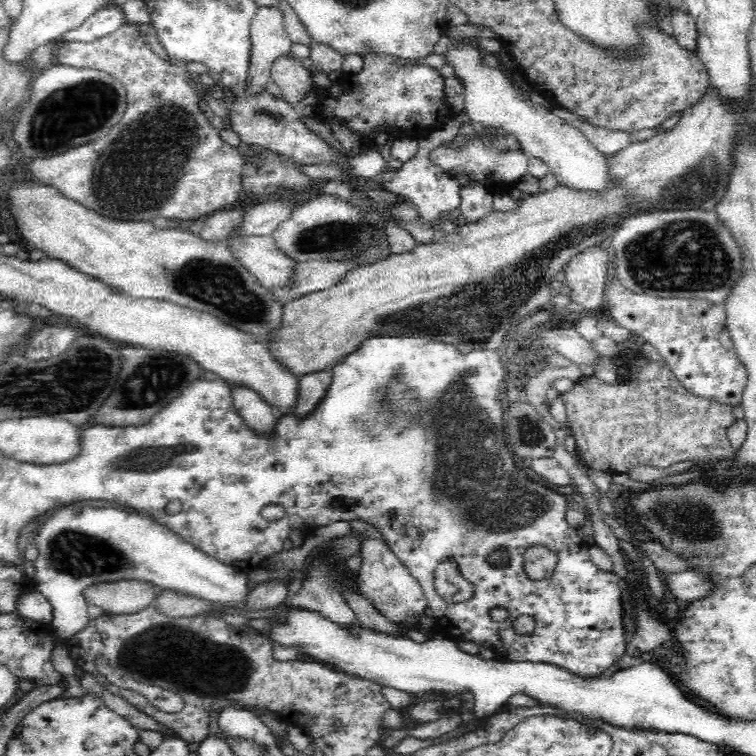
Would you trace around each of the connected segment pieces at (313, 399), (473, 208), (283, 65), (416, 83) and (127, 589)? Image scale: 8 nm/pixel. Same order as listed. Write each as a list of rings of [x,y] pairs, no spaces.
[[[322,370],[307,373],[299,380],[299,399],[296,410],[291,414],[298,421],[316,414],[332,382],[331,371]]]
[[[468,182],[459,188],[461,197],[460,212],[466,215],[469,222],[474,222],[482,216],[486,216],[493,210],[494,192],[484,184]]]
[[[290,55],[281,56],[271,68],[271,77],[280,88],[281,98],[295,107],[312,91],[310,74],[310,71],[302,67],[300,60]]]
[[[366,57],[364,68],[359,73],[341,73],[338,80],[323,90],[317,100],[314,118],[326,126],[326,122],[340,122],[342,128],[346,128],[350,134],[356,134],[362,142],[362,148],[375,150],[374,142],[370,136],[386,134],[388,138],[410,138],[420,142],[434,132],[446,131],[446,124],[454,116],[454,112],[448,103],[444,93],[444,77],[437,69],[425,64],[397,65],[394,59],[378,59],[378,57]]]
[[[120,581],[86,586],[82,597],[87,606],[98,606],[105,614],[133,614],[149,608],[155,592],[140,581]]]

